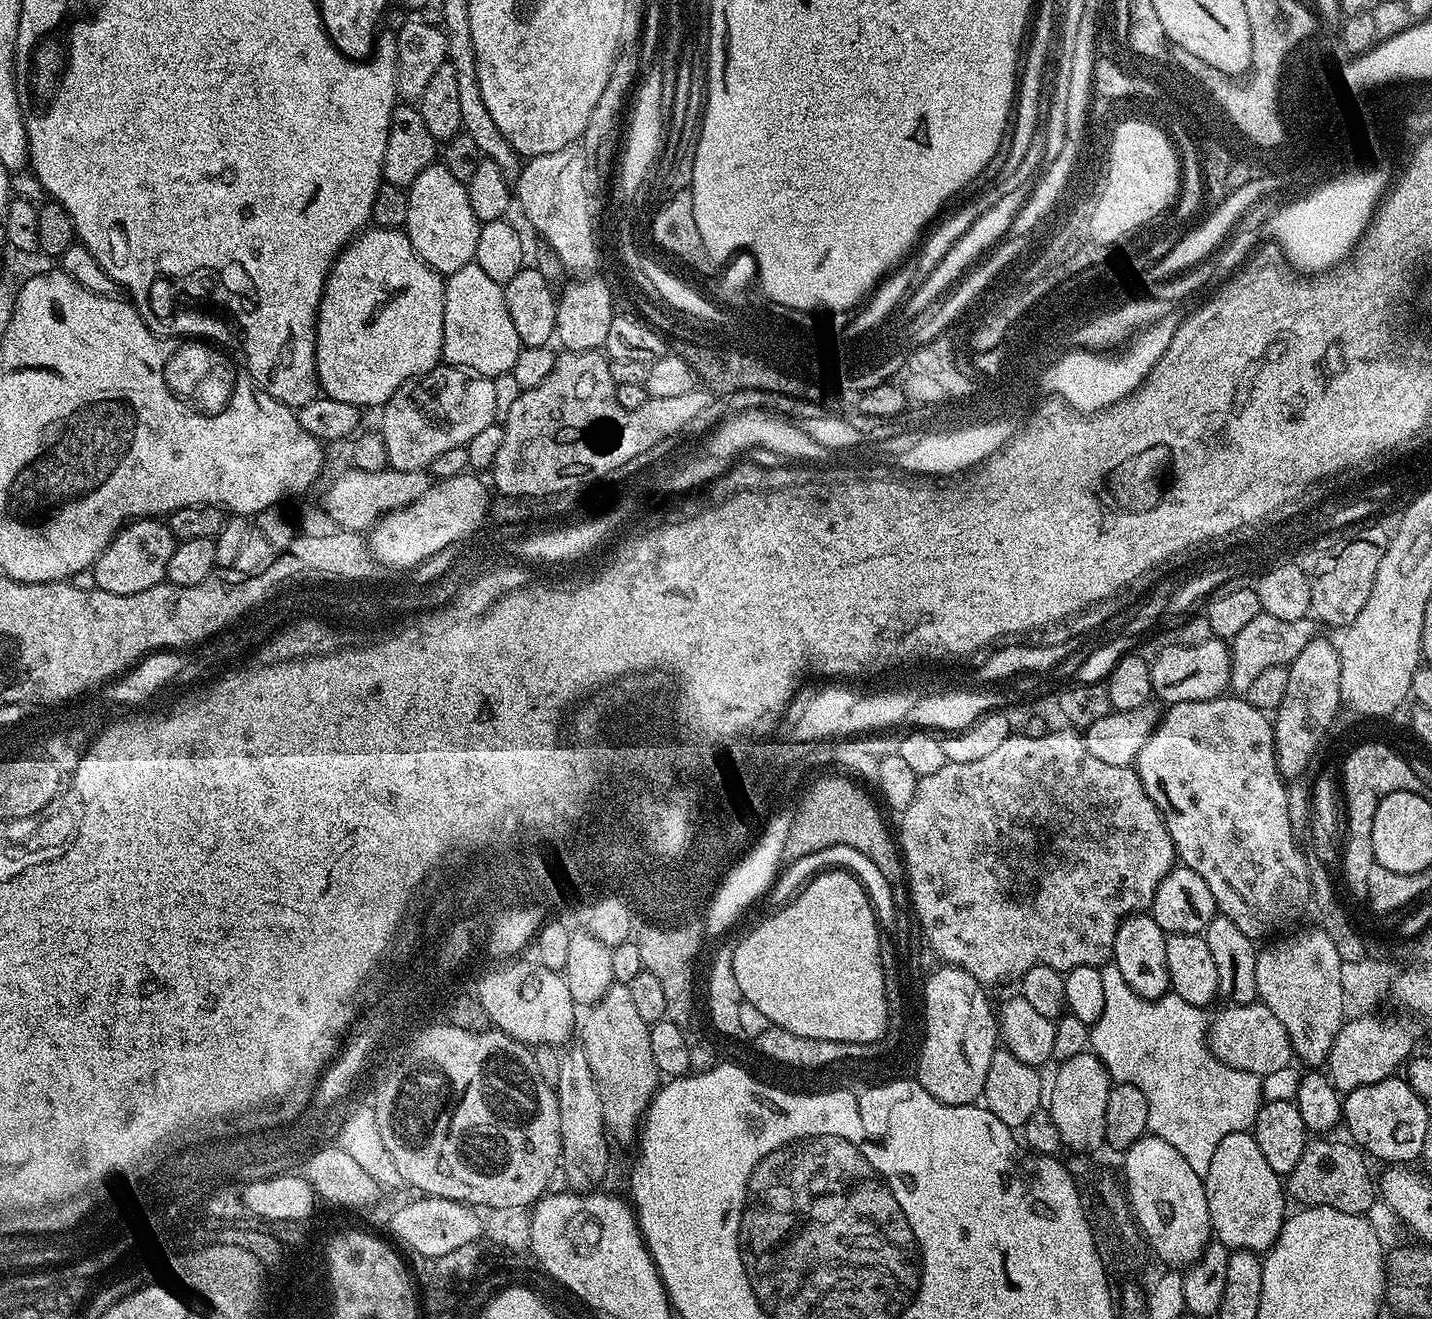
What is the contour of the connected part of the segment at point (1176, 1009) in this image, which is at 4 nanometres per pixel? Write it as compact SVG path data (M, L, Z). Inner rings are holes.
M1114 962L1100 968L1102 994L1106 994L1106 1006L1090 1028L1090 1048L1104 1064L1111 1079L1118 1084L1133 1084L1146 1094L1148 1113L1146 1122L1151 1135L1162 1138L1186 1158L1194 1174L1210 1174L1210 1161L1218 1142L1231 1132L1249 1131L1256 1123L1262 1107L1261 1077L1223 1064L1213 1053L1206 1033L1210 1028L1210 1016L1204 1008L1194 1006L1175 994L1160 996L1156 1000L1142 998L1122 978L1122 970Z

